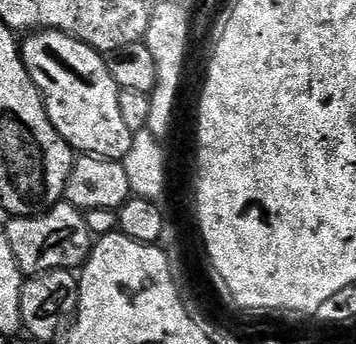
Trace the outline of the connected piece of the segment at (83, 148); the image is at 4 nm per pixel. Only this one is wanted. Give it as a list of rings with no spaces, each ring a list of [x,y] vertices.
[[[60,30],[28,33],[22,39],[21,49],[25,68],[47,103],[49,120],[53,128],[57,128],[59,135],[68,142],[72,150],[83,156],[108,158],[114,162],[122,160],[130,150],[133,131],[125,128],[125,120],[121,116],[119,103],[120,88],[109,72],[106,57],[89,44]]]

